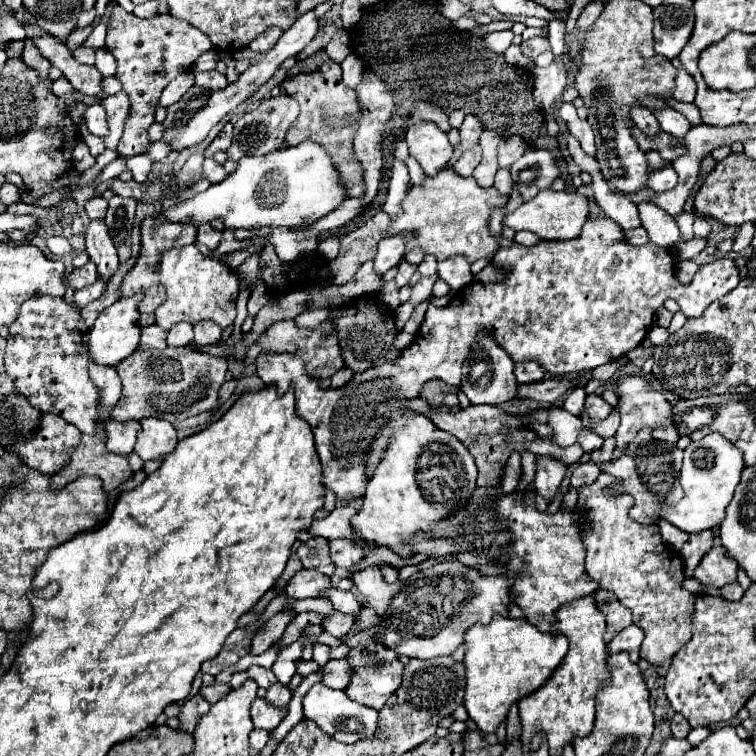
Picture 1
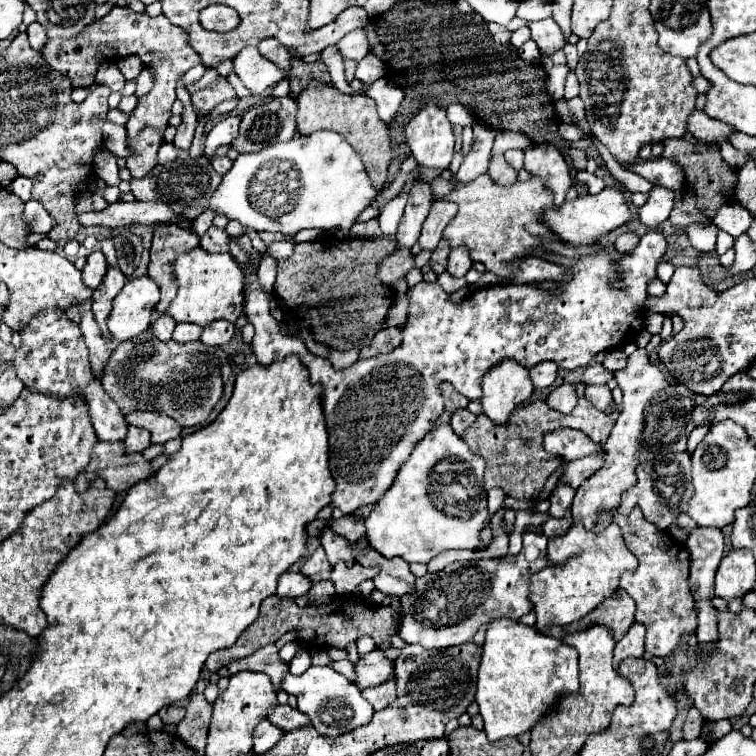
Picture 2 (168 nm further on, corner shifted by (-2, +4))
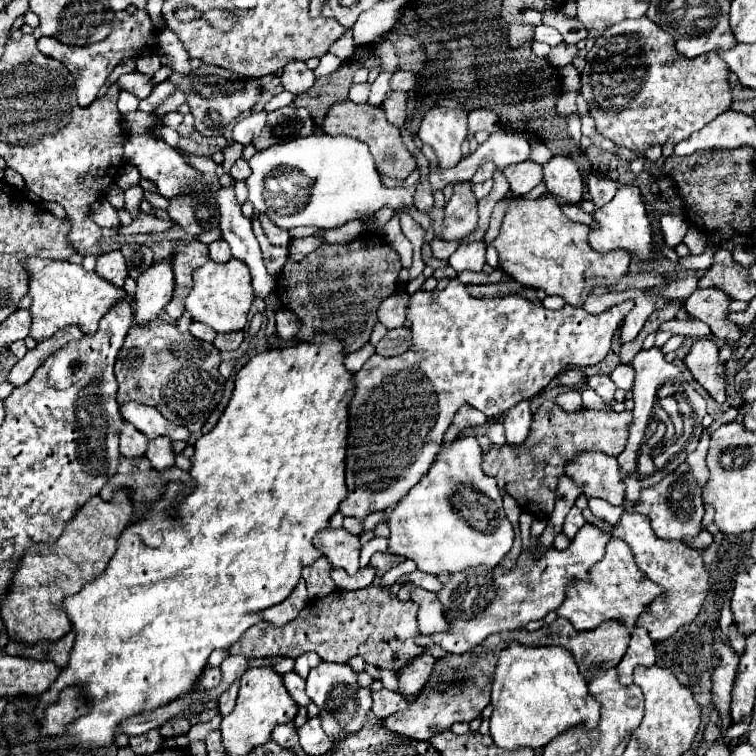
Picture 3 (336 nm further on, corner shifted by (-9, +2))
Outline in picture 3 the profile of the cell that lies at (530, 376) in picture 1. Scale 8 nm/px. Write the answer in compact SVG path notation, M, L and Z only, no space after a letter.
M567 369L567 371L563 371L561 375L557 375L557 383L563 385L563 387L573 387L573 385L577 385L579 381L581 381L581 373L575 371L575 369Z

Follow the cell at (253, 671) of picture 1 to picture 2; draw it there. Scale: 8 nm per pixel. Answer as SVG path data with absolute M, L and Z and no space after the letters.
M312 665L302 675L288 673L284 677L282 687L284 687L286 693L300 697L300 711L306 713L314 721L312 725L316 727L316 731L320 735L338 737L338 735L350 733L356 727L360 727L362 723L368 723L370 717L374 715L372 705L362 697L356 683L346 679L338 671L334 671L332 667L314 667Z

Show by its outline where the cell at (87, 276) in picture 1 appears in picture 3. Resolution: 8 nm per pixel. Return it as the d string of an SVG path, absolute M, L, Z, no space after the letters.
M109 251L109 253L99 255L95 273L99 277L105 277L115 287L123 287L123 281L127 277L127 267L125 267L125 259L121 251Z

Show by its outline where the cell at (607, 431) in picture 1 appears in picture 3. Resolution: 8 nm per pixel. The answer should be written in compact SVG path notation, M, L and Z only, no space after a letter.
M543 401L541 407L533 415L531 431L525 443L521 445L493 445L483 453L483 469L487 475L497 479L501 491L511 495L523 511L533 513L539 519L547 519L553 511L557 477L565 471L565 461L569 461L571 453L579 453L585 449L597 449L607 455L617 457L627 441L627 425L631 421L631 413L615 413L615 411L587 411L581 409L577 413L565 413L557 403Z

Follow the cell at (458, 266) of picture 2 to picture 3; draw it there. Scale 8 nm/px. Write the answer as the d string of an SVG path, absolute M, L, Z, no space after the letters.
M463 243L459 249L449 257L449 265L461 273L461 271L481 271L485 265L485 243Z

